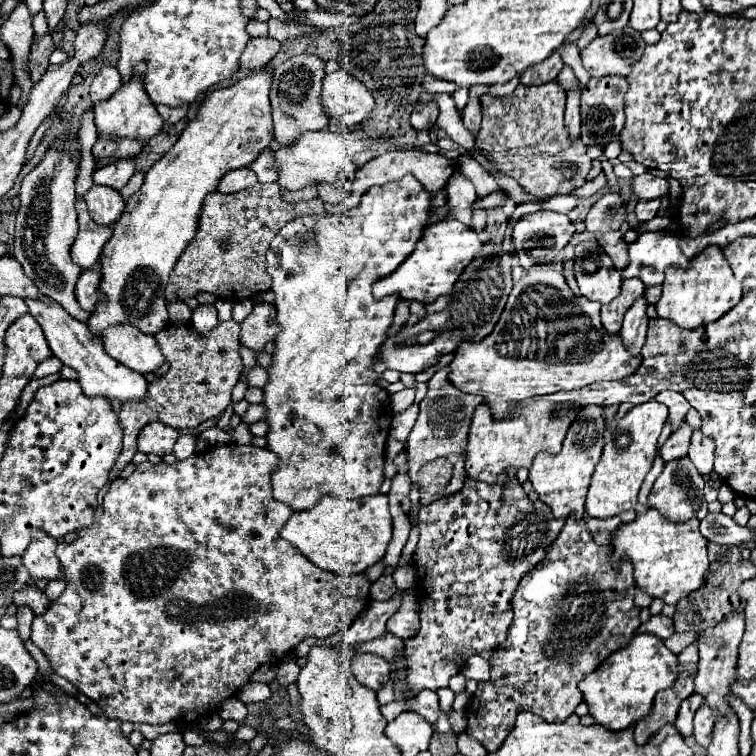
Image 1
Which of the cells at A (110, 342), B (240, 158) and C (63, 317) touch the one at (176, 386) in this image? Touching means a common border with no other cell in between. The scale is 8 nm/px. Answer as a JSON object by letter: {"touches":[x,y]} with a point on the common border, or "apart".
{"A":{"touches":[159,347]},"B":{"touches":[162,330]},"C":{"touches":[141,401]}}

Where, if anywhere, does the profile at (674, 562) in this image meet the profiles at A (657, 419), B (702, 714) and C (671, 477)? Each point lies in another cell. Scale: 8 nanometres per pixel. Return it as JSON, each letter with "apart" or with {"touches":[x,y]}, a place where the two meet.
{"A":{"touches":[629,521]},"B":"apart","C":{"touches":[670,519]}}

